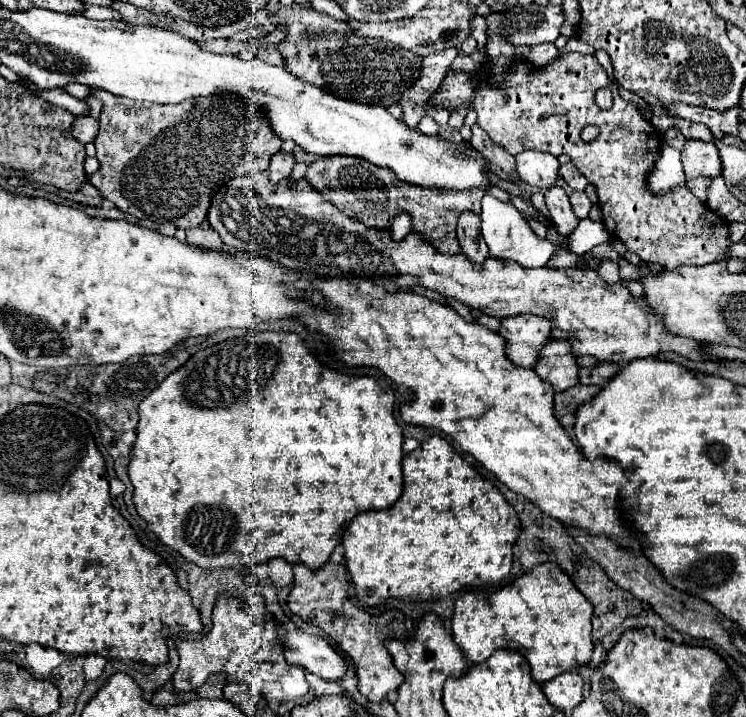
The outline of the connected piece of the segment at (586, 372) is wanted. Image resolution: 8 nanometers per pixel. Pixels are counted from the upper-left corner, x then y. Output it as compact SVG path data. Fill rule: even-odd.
M606 362L598 364L596 368L582 368L580 382L604 386L604 382L610 382L610 378L614 378L614 374L618 374L618 370L620 370L618 364L606 364Z

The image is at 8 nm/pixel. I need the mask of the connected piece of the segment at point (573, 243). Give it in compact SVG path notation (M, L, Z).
M590 218L580 220L574 232L568 236L568 246L574 254L586 254L602 242L608 242L608 232L600 222L594 222Z

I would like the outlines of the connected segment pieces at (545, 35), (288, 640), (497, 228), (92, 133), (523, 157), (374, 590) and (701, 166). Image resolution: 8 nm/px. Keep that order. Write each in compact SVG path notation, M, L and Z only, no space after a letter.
M534 4L524 8L518 6L512 12L490 12L486 18L486 36L498 34L504 36L512 46L532 46L532 44L544 44L544 42L554 42L560 36L560 26L564 22L562 16L562 6L546 6L544 10L534 10Z
M286 632L284 654L290 664L298 664L326 682L342 682L346 676L346 660L322 638L306 632Z
M486 194L482 198L482 236L490 248L490 256L494 258L504 258L504 260L514 260L524 268L536 268L536 266L544 266L544 262L550 260L554 246L548 240L538 238L528 222L524 220L524 216L510 204L510 202L502 202L490 194Z
M76 116L74 118L74 126L72 126L72 134L74 138L78 138L82 144L92 142L96 138L98 132L98 120L92 116Z
M526 150L516 156L516 170L522 182L548 190L558 180L560 162L548 152Z
M434 436L434 438L426 440L426 442L422 442L416 450L406 454L404 462L402 462L402 470L404 470L404 492L396 500L396 504L386 508L386 510L368 510L368 512L358 514L350 522L346 532L344 532L344 538L342 538L344 558L346 558L346 568L348 568L350 580L352 580L352 584L356 584L356 596L360 600L368 598L368 596L374 596L378 600L386 600L390 596L394 596L394 598L408 598L408 600L412 600L412 598L414 600L432 600L432 598L444 598L444 596L448 596L452 592L468 588L468 586L496 584L502 578L506 578L510 568L512 568L512 546L518 540L518 516L514 514L514 508L502 498L498 488L492 486L492 482L486 480L482 474L478 474L478 470L440 436Z
M688 140L682 148L682 164L686 178L698 176L718 176L722 174L722 160L718 158L718 148L712 142Z

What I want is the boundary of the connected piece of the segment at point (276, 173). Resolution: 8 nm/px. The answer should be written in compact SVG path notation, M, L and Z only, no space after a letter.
M278 152L278 154L274 154L274 158L270 160L270 166L268 166L270 182L278 184L280 180L288 178L290 172L294 170L294 164L296 164L296 158L294 158L292 152Z

